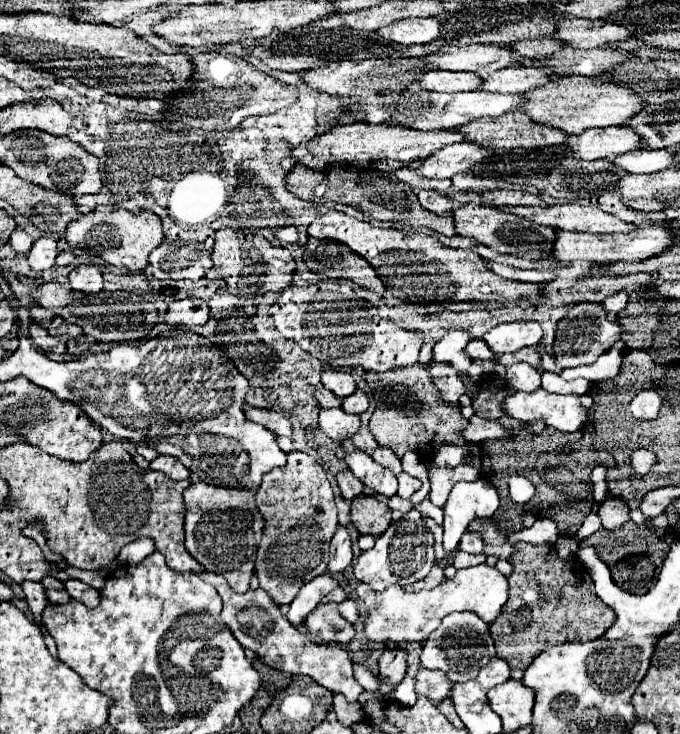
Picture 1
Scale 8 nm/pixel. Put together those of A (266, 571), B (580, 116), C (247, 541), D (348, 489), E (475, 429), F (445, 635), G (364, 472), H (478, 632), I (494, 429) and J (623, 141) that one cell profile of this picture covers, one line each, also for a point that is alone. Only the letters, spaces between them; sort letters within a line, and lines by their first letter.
A
B
C
D
E I
F H
G
J

